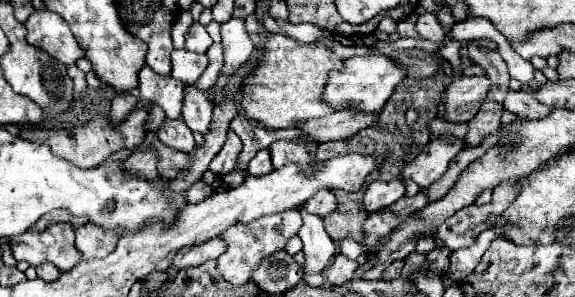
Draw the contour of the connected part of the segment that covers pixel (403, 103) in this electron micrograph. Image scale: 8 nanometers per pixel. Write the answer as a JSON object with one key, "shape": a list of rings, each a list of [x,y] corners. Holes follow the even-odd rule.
{"shape":[[[404,78],[402,84],[394,90],[394,94],[390,96],[390,100],[386,102],[384,110],[380,112],[380,118],[374,126],[360,130],[356,136],[348,138],[348,140],[338,140],[338,142],[322,142],[316,148],[316,158],[314,160],[328,160],[332,156],[340,156],[340,154],[348,154],[348,152],[358,152],[358,154],[374,154],[378,158],[378,168],[374,170],[374,174],[370,174],[368,182],[374,180],[396,180],[400,178],[404,166],[416,158],[416,154],[420,150],[424,150],[424,146],[430,142],[430,134],[426,130],[426,122],[432,120],[436,116],[436,106],[442,98],[442,90],[444,90],[444,82],[440,82],[438,78]],[[408,110],[416,110],[418,112],[418,122],[414,126],[406,124],[406,112]]]}

